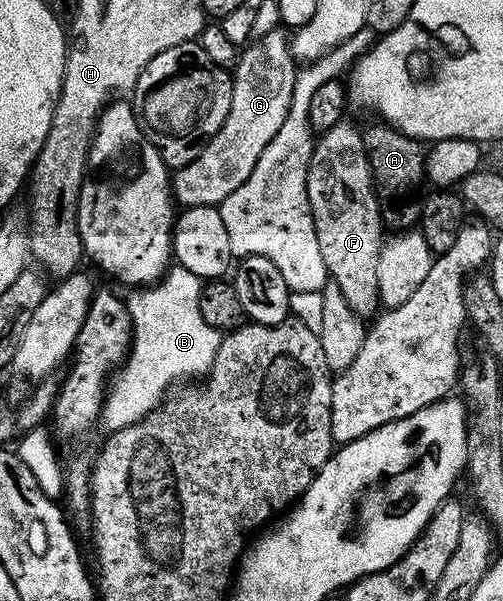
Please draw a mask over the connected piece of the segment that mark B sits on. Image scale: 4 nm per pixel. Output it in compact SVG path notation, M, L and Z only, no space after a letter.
M174 265L153 285L131 290L134 292L131 293L130 299L125 300L125 305L130 314L132 342L120 370L109 384L108 394L102 404L100 414L102 423L114 423L110 425L134 423L137 419L144 418L149 411L153 411L162 402L168 389L177 384L174 383L177 379L186 379L189 375L202 377L209 371L214 364L218 347L222 343L222 335L216 328L208 325L200 315L198 298L203 284L203 280L188 273L188 269Z

